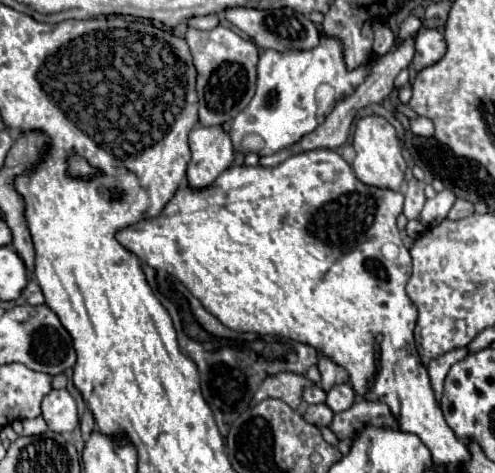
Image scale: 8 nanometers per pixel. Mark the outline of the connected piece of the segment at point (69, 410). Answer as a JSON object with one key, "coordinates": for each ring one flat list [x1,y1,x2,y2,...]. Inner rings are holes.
{"coordinates":[[52,389,42,401,42,415,54,433,70,433,78,425,76,401,68,389]]}

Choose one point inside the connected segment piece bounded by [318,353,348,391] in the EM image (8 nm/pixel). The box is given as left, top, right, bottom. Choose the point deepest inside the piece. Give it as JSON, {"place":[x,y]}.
{"place":[331,373]}

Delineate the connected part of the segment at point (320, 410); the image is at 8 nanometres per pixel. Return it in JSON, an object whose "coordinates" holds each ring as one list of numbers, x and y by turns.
{"coordinates":[[318,403,318,405,308,405,304,411,304,419,308,423,314,423,318,427,322,425,330,425,334,419,334,411,330,411,330,407,326,407,326,403]]}

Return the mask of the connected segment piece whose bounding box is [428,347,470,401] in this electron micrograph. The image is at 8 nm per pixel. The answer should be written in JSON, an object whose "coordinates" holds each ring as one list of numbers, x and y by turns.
{"coordinates":[[466,347,458,349,458,351,450,351,450,355,442,355,442,359,432,359,428,363,428,375,430,375,430,383,432,383,432,389,434,389,434,395,436,399,440,401,442,399,442,391,444,391,444,379,450,371,450,367,454,365,454,361,460,361,468,355,470,351]]}

